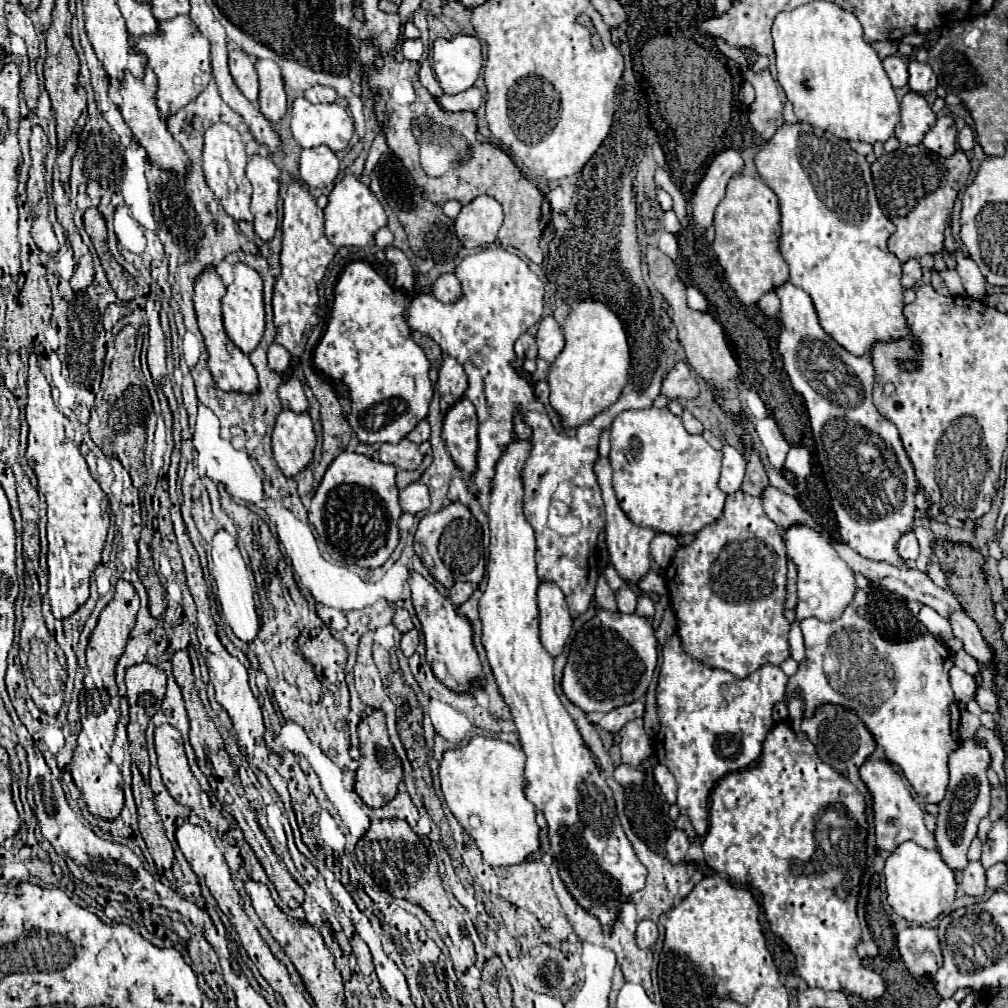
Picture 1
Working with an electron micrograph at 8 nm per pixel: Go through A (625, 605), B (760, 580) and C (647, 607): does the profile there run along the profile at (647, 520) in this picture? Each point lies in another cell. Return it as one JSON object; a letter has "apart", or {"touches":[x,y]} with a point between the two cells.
{"A":"apart","B":{"touches":[716,520]},"C":"apart"}

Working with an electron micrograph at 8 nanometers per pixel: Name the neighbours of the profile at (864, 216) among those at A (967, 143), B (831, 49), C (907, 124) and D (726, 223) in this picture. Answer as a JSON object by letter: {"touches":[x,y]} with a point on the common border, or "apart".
{"A":"apart","B":{"touches":[824,130]},"C":"apart","D":{"touches":[778,223]}}

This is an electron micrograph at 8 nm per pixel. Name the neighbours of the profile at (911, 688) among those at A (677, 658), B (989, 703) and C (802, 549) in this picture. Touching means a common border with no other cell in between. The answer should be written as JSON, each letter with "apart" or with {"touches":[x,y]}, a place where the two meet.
{"A":{"touches":[785,688]},"B":"apart","C":{"touches":[818,619]}}

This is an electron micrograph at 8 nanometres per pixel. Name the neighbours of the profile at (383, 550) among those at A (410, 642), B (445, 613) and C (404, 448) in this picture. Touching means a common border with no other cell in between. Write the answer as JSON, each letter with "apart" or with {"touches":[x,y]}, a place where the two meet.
{"A":"apart","B":"apart","C":{"touches":[386,462]}}

